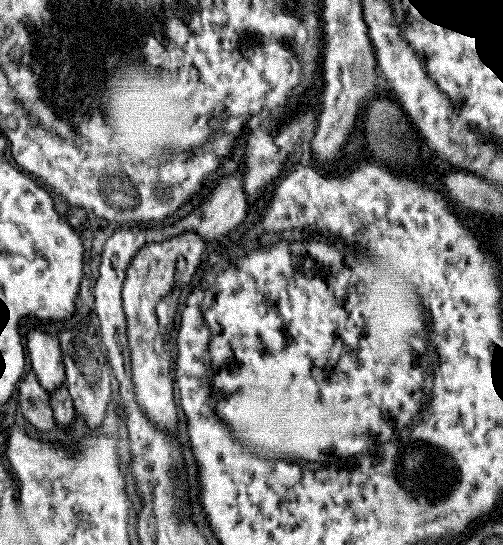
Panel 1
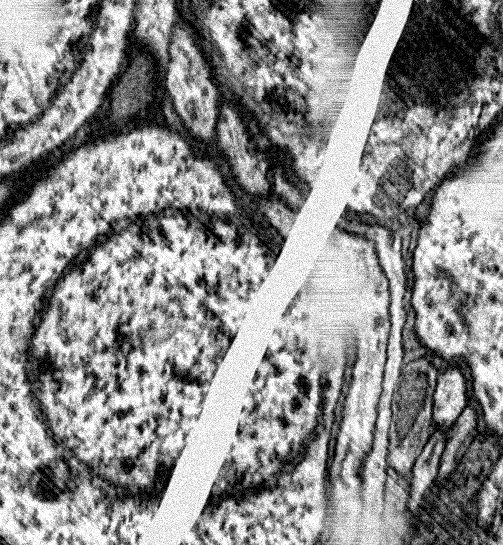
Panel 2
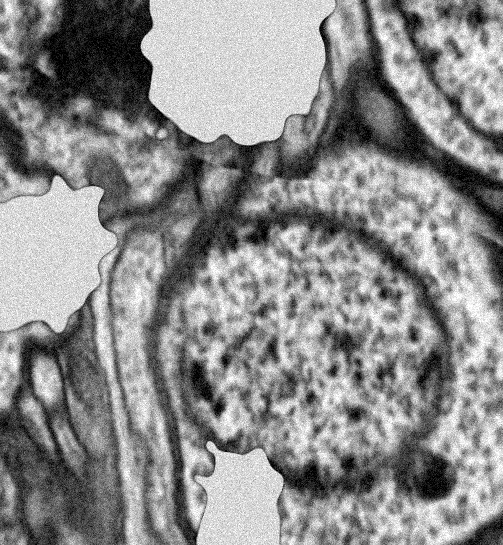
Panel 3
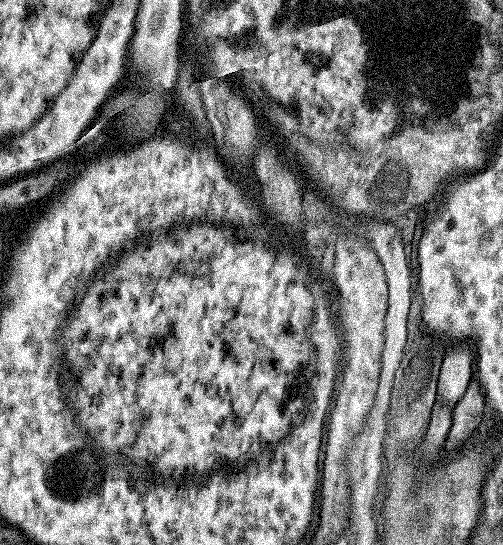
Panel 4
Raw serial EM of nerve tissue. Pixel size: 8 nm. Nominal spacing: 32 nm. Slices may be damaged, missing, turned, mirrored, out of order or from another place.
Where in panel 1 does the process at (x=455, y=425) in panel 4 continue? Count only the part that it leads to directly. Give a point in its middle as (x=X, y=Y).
(x=33, y=402)

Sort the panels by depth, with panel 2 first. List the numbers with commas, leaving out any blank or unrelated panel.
2, 3, 4, 1

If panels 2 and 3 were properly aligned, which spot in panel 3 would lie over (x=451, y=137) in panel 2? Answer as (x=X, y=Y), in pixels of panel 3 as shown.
(x=44, y=128)

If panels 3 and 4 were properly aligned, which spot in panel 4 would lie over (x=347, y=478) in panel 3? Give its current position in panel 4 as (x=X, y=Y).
(x=151, y=479)

